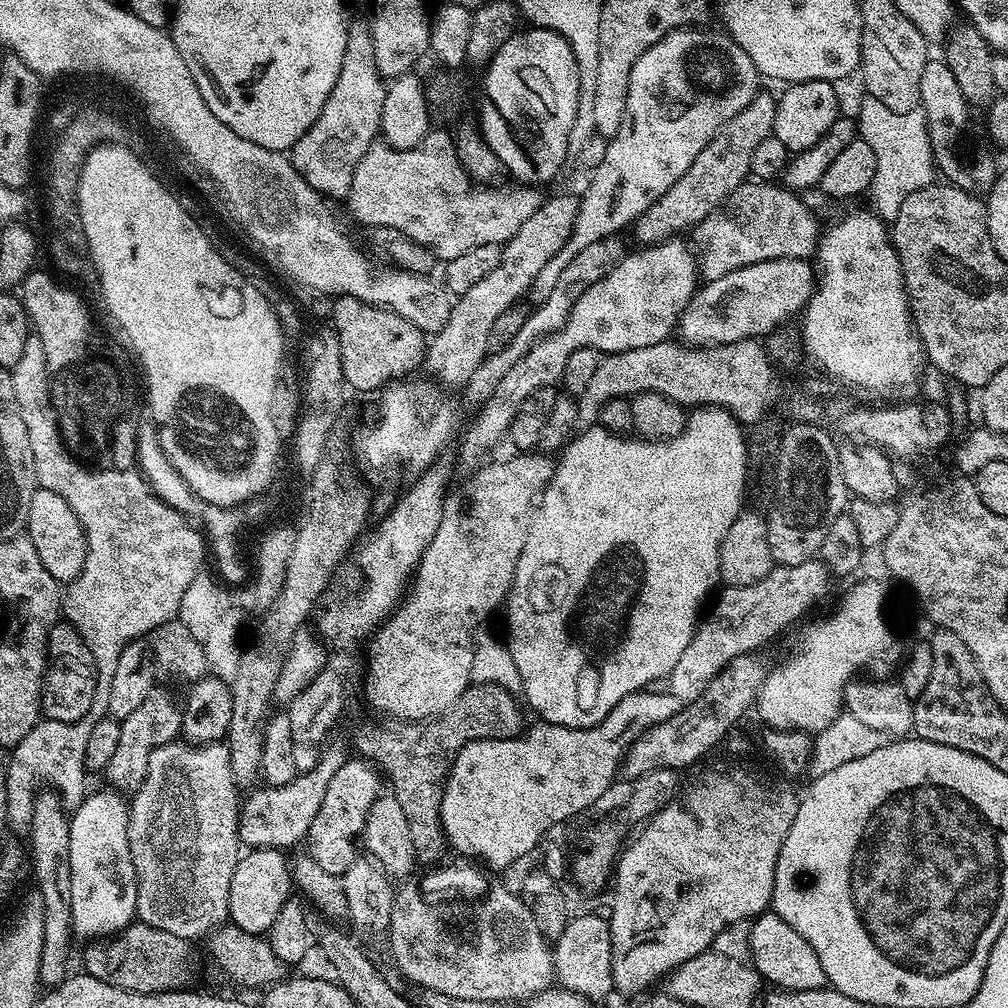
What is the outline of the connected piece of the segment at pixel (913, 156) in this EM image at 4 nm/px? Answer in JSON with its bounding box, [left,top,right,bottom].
[856,95,936,220]

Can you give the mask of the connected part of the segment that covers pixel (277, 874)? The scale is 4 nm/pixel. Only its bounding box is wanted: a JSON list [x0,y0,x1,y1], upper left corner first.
[228,848,293,933]

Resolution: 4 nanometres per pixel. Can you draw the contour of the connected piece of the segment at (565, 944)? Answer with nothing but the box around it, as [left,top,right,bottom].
[552,912,613,1002]

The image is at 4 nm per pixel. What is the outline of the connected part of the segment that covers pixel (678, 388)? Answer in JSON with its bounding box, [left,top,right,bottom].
[582,339,780,425]

